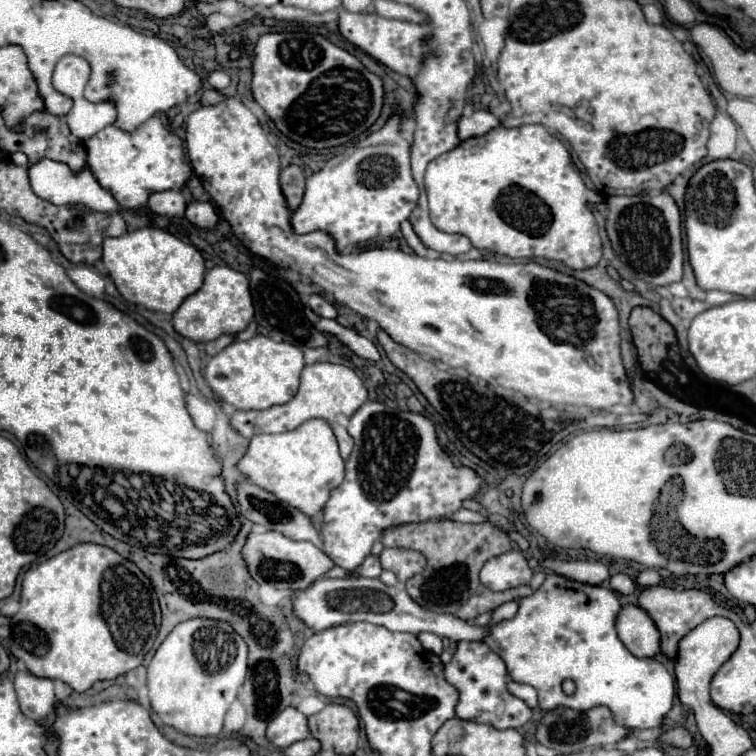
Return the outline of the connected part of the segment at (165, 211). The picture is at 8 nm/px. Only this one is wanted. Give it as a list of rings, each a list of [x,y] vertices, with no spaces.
[[[164,191],[164,193],[154,193],[148,201],[148,207],[164,217],[184,217],[186,211],[186,199],[180,191]]]

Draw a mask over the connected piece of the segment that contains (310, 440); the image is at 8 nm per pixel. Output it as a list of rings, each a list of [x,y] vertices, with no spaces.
[[[308,419],[294,431],[252,437],[248,453],[238,463],[238,471],[256,485],[276,493],[280,501],[288,501],[288,505],[296,505],[296,509],[312,517],[326,505],[330,491],[344,481],[344,459],[338,453],[338,441],[330,423]]]

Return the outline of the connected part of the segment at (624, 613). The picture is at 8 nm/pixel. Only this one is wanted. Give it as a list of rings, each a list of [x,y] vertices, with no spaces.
[[[622,605],[616,617],[620,641],[636,657],[654,657],[660,651],[660,633],[656,623],[638,605]]]

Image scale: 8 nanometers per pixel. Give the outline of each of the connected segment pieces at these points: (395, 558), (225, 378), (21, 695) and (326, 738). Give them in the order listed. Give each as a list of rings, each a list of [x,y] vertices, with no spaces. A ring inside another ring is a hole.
[[[384,549],[380,561],[382,561],[382,569],[390,569],[392,573],[396,573],[396,577],[402,583],[408,581],[408,577],[420,573],[420,569],[424,569],[424,557],[408,549]]]
[[[254,335],[248,341],[230,343],[214,355],[204,369],[204,379],[220,399],[232,403],[236,409],[268,409],[296,395],[302,369],[304,357],[296,345],[286,341],[276,343],[266,335]]]
[[[18,671],[14,675],[14,685],[16,685],[20,709],[26,717],[38,719],[52,713],[56,703],[52,679],[36,677],[30,671]]]
[[[338,703],[326,705],[320,713],[308,717],[308,725],[312,737],[316,737],[322,743],[322,749],[334,749],[338,755],[352,755],[358,749],[358,739],[360,739],[358,717],[346,705],[338,705]]]

